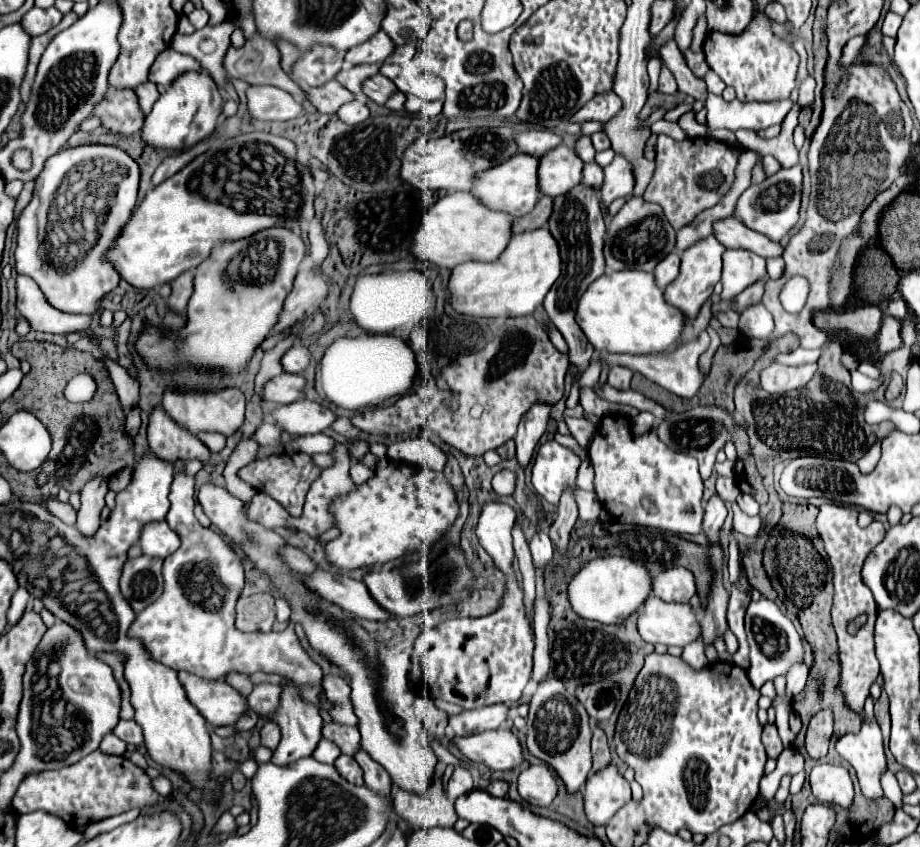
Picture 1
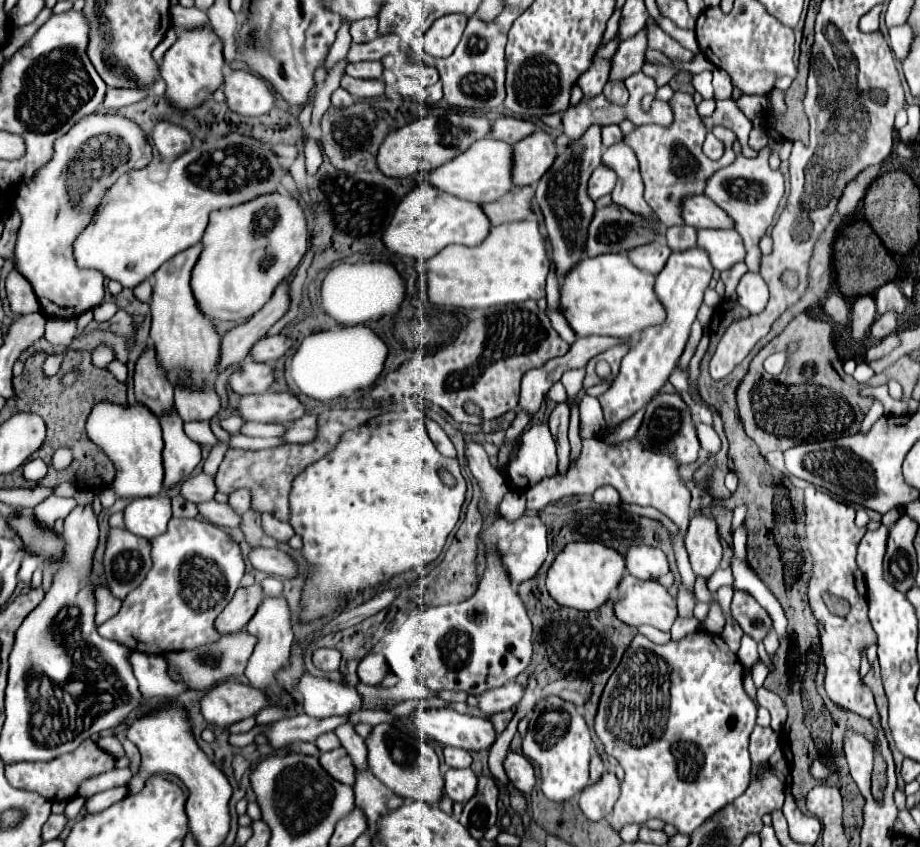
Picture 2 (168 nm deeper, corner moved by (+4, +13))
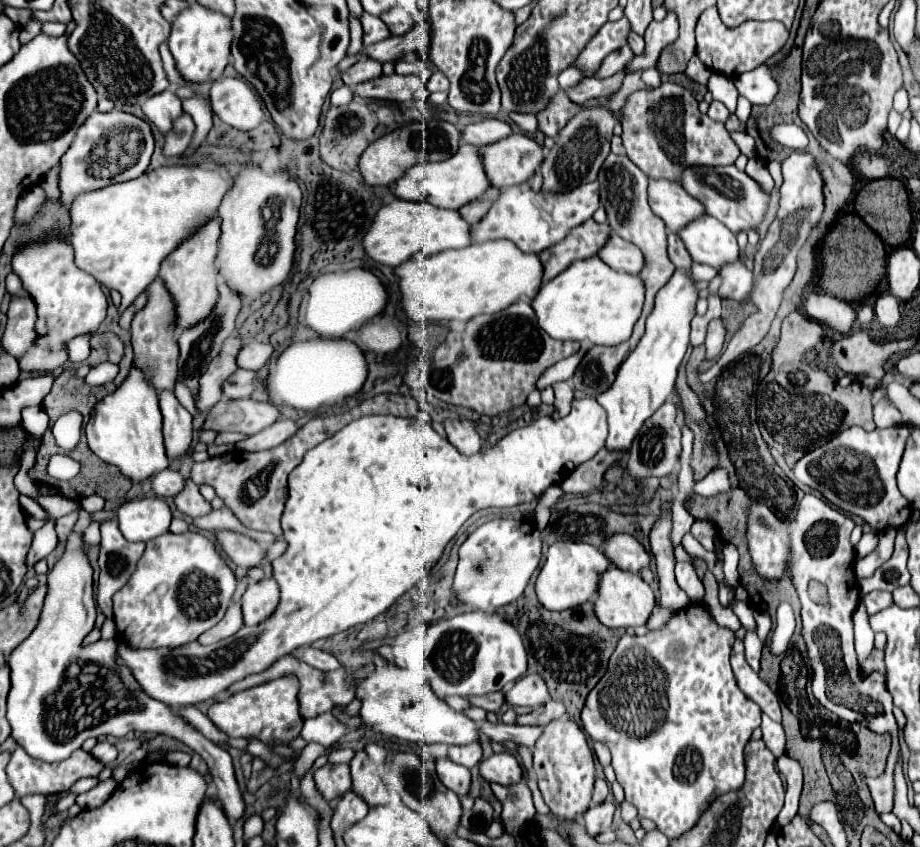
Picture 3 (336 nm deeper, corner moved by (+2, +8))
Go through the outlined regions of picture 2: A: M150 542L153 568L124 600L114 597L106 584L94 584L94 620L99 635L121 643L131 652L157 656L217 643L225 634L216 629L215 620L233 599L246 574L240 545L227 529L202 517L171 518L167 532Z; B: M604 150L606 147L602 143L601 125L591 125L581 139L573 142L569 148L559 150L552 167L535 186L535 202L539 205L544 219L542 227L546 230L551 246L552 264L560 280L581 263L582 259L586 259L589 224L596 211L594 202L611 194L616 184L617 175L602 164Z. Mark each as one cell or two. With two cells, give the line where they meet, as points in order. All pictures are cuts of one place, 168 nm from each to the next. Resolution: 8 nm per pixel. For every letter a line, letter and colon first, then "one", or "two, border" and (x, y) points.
A: two, border (123, 600), (120, 609), (98, 626)
B: two, border (601, 163), (590, 174), (587, 181), (586, 190), (594, 201)

